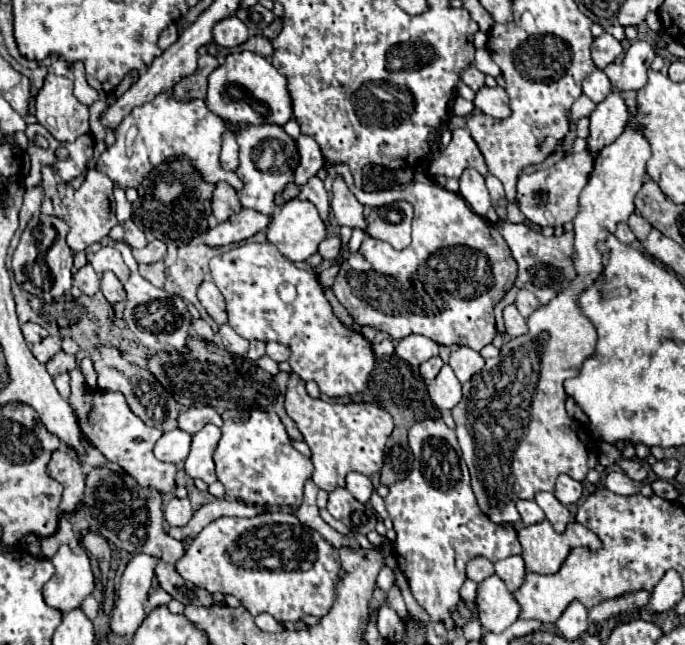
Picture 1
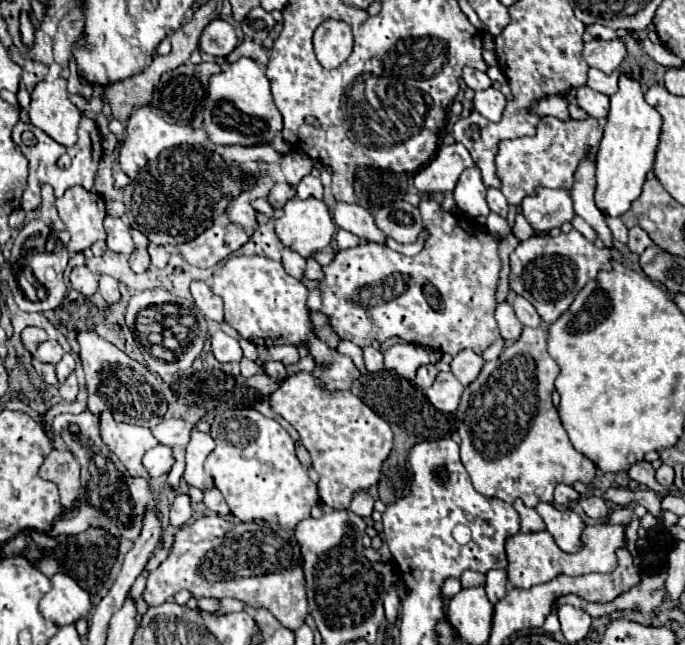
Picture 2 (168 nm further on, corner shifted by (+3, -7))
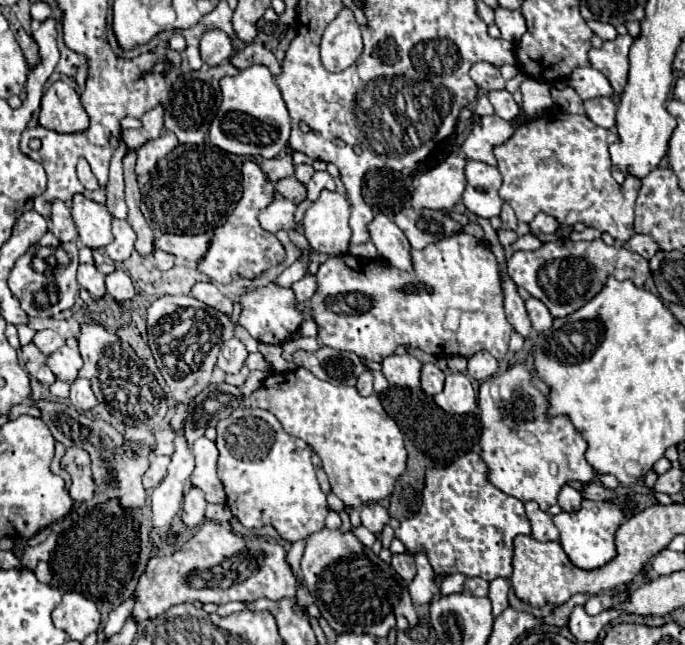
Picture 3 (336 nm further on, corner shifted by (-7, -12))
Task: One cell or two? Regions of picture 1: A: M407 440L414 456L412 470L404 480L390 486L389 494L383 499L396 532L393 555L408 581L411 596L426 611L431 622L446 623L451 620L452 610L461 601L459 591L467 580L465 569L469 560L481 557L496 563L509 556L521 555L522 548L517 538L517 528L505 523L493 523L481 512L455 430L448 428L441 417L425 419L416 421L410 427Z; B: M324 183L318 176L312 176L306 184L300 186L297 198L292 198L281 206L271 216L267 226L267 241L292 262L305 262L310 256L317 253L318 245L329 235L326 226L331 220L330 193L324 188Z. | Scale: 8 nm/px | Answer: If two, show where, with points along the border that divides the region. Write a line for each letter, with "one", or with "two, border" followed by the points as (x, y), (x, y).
A: one
B: two, border (297, 198), (307, 199), (315, 207), (319, 215), (328, 222)

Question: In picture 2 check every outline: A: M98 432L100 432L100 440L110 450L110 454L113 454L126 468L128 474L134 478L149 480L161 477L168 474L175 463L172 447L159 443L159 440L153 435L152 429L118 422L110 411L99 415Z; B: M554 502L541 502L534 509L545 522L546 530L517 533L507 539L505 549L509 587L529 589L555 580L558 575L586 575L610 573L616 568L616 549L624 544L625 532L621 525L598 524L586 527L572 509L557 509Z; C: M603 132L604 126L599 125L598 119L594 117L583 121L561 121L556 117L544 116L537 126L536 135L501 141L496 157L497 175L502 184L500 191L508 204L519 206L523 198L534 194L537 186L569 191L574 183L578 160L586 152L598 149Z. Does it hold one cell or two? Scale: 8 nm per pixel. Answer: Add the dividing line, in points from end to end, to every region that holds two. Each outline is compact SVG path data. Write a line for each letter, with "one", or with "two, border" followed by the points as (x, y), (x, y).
A: two, border (159, 443), (152, 446), (141, 459), (150, 477)
B: two, border (584, 526), (579, 535), (579, 547), (574, 552), (567, 552), (561, 549), (545, 530)
C: one

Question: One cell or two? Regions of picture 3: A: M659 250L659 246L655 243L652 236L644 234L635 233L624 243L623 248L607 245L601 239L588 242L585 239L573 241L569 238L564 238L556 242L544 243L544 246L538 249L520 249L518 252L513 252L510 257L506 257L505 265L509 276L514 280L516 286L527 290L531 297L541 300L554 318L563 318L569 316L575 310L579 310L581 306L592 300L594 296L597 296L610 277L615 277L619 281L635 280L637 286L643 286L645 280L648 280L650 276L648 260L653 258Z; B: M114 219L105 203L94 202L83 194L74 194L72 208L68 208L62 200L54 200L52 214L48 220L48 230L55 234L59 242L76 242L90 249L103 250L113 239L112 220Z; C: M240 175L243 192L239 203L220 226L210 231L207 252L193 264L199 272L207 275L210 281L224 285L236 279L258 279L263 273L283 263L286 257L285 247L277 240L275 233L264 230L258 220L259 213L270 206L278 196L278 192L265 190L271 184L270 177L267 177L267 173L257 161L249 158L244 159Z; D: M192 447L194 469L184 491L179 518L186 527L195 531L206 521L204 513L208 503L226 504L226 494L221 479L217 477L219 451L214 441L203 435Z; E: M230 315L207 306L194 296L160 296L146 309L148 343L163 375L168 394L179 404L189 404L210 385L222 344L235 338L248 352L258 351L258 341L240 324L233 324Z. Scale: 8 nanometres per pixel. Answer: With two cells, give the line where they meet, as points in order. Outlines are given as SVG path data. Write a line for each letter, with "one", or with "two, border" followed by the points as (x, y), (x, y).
A: two, border (623, 247), (640, 253), (647, 260)
B: two, border (70, 208), (69, 211), (79, 242)
C: one
D: two, border (189, 485), (196, 485), (203, 493), (207, 503)
E: one

